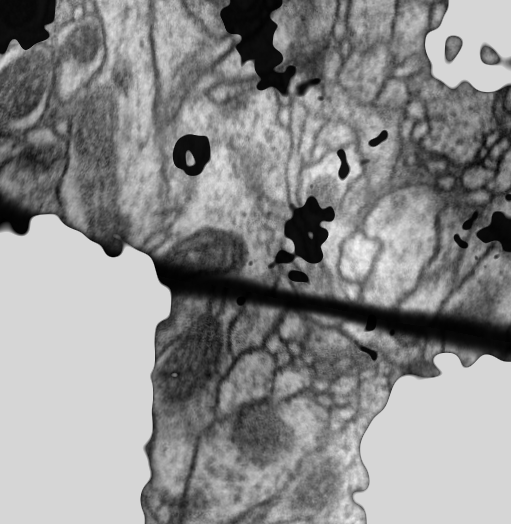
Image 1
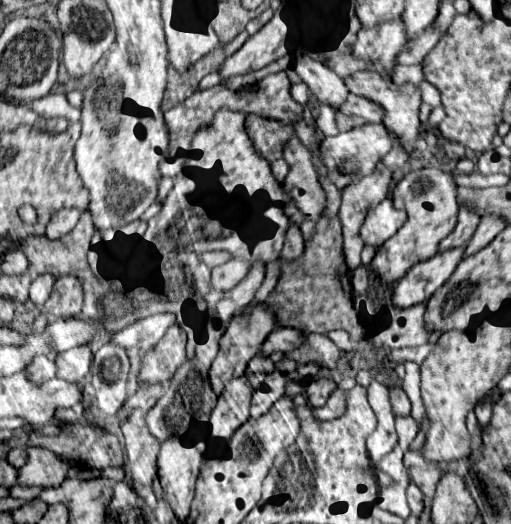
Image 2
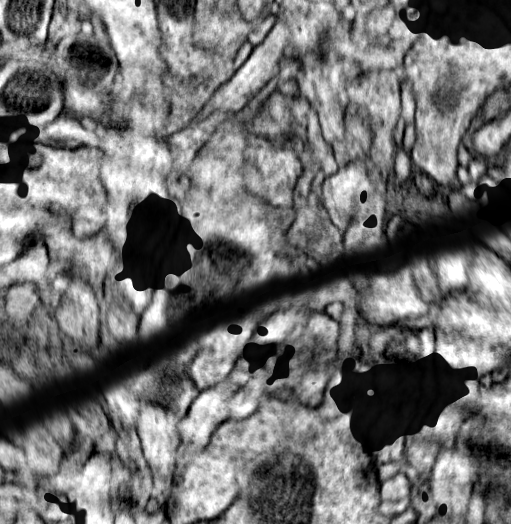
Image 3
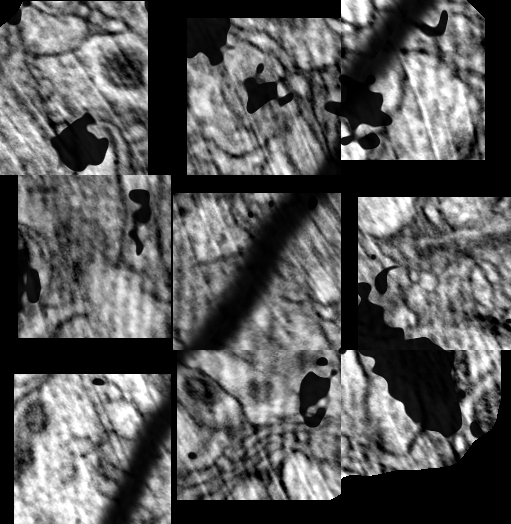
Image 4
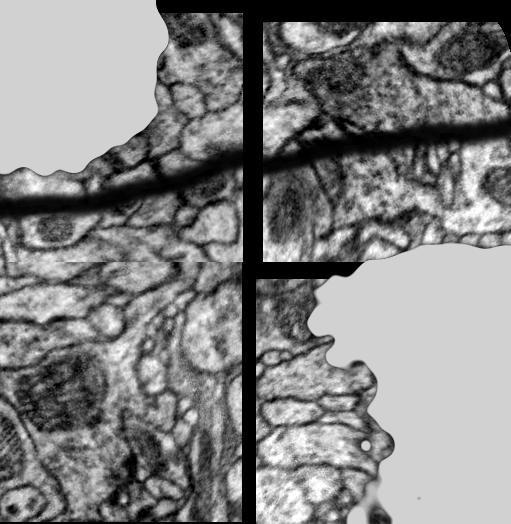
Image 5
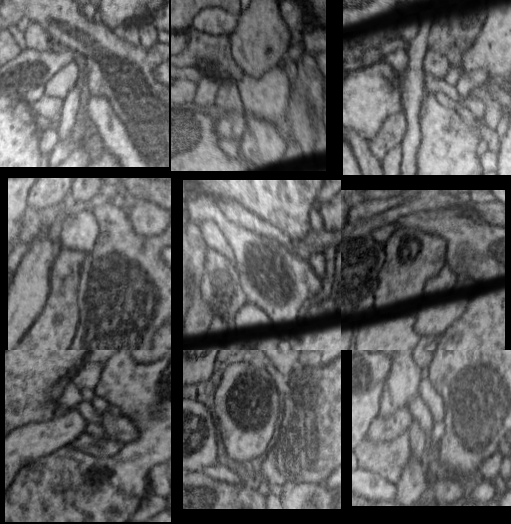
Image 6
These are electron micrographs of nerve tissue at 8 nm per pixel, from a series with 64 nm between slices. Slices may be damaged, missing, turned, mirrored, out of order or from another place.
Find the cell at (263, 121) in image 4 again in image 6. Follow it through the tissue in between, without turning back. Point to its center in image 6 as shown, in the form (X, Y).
(390, 460)

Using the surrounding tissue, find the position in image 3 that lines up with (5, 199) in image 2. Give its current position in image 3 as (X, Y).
(37, 196)

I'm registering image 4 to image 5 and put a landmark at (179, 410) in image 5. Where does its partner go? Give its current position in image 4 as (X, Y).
(414, 288)

